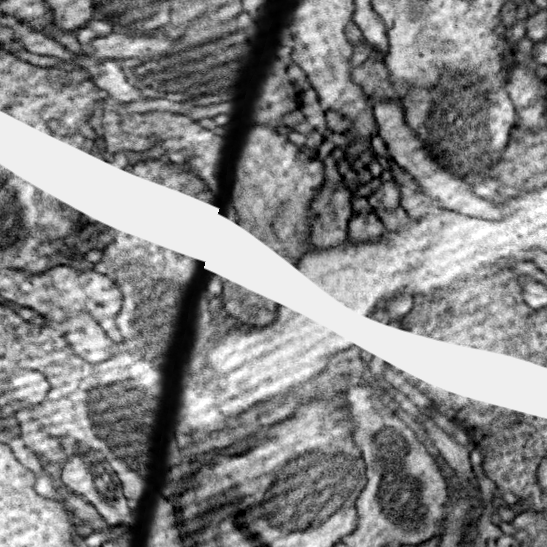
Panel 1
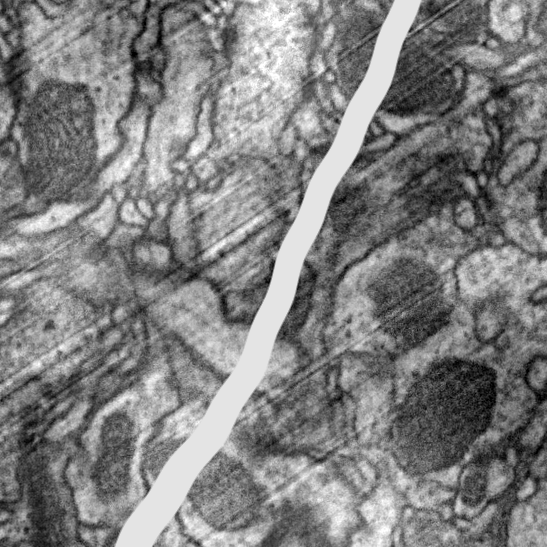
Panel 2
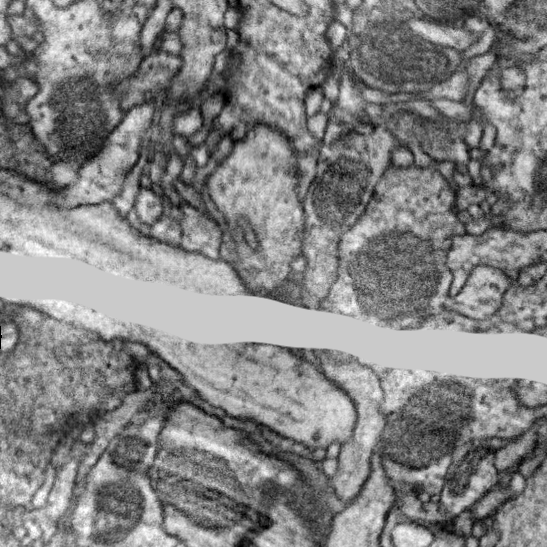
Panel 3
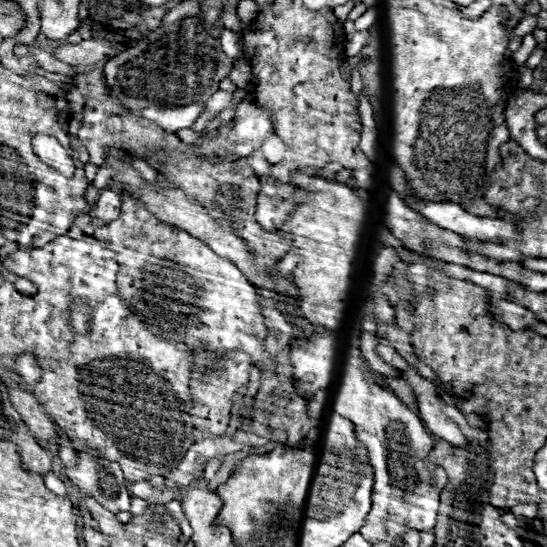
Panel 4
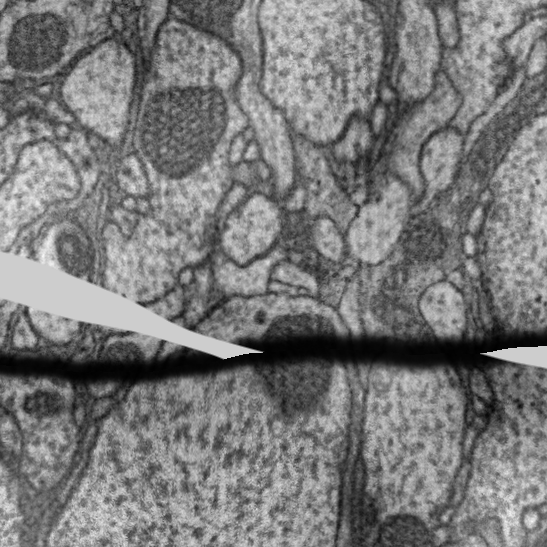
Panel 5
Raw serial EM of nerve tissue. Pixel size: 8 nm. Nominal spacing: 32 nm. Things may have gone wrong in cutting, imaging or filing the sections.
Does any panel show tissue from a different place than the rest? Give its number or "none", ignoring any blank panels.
5

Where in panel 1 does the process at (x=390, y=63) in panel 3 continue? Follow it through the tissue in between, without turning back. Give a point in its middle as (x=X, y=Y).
(x=208, y=70)

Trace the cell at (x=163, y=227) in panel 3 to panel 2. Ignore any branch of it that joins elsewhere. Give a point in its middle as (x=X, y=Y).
(x=155, y=258)

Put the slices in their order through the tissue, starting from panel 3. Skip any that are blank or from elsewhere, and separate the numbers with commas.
3, 1, 2, 4

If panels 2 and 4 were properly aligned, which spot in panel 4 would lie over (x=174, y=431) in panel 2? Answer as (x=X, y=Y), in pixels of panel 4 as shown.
(x=341, y=436)

